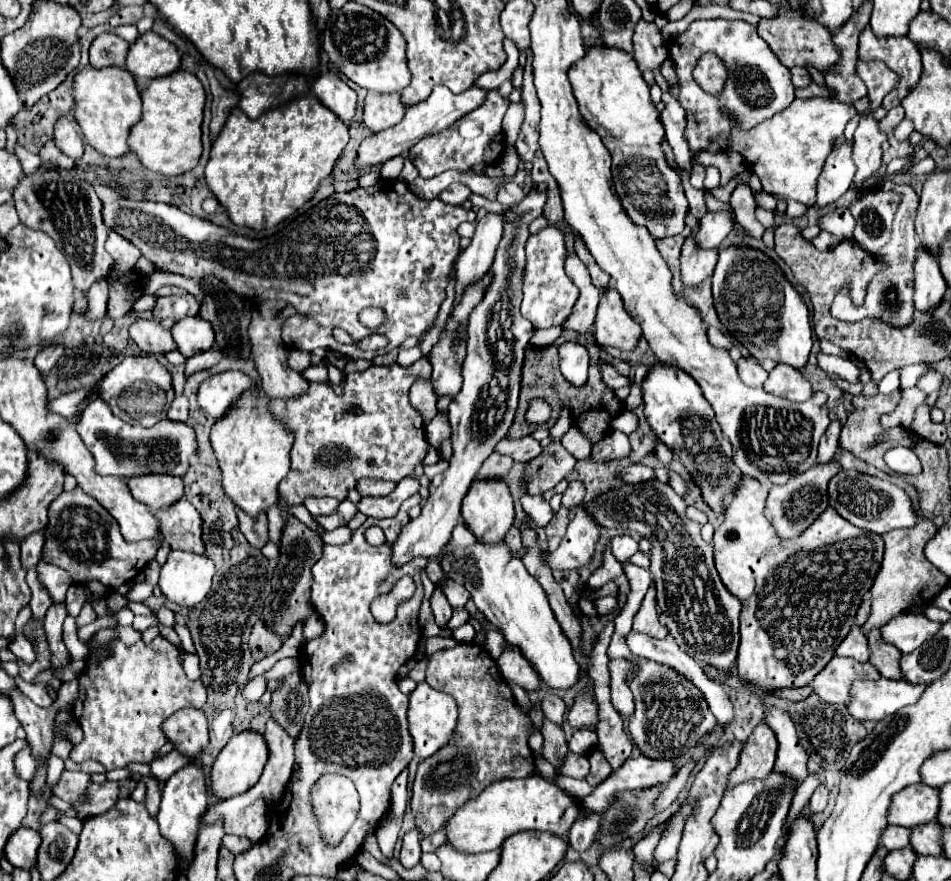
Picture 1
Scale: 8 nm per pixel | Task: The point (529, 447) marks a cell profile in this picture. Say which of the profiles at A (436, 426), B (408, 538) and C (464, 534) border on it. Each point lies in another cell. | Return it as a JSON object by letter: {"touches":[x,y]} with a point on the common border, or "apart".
{"A":"apart","B":{"touches":[499,441]},"C":"apart"}

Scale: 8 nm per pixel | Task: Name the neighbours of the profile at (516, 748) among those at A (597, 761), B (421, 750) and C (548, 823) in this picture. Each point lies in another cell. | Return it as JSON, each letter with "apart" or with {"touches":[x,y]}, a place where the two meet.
{"A":"apart","B":{"touches":[456,720]},"C":{"touches":[483,789]}}

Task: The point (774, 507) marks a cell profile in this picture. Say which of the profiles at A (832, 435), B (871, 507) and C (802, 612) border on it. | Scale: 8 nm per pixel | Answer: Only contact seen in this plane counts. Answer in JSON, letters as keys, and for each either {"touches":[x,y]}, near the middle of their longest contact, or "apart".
{"A":{"touches":[826,462]},"B":{"touches":[828,486]},"C":{"touches":[773,527]}}

